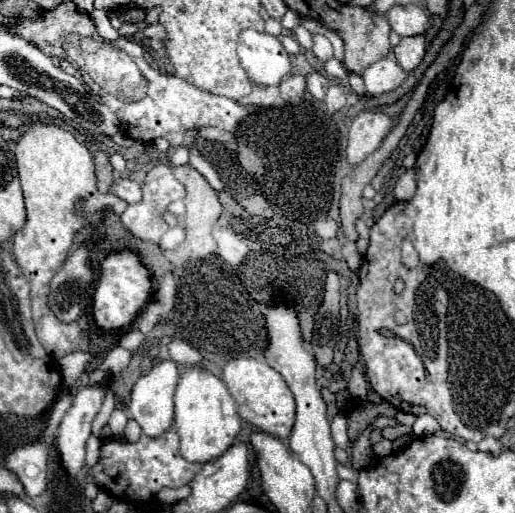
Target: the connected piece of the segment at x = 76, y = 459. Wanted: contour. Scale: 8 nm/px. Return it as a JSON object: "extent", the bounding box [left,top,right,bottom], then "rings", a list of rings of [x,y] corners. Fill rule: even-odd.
{"extent":[55,387,101,477],"rings":[[[79,387],[79,391],[75,391],[73,405],[59,425],[55,445],[59,451],[59,463],[69,473],[69,477],[75,477],[85,465],[85,443],[91,435],[93,417],[101,409],[101,401],[101,387]]]}

